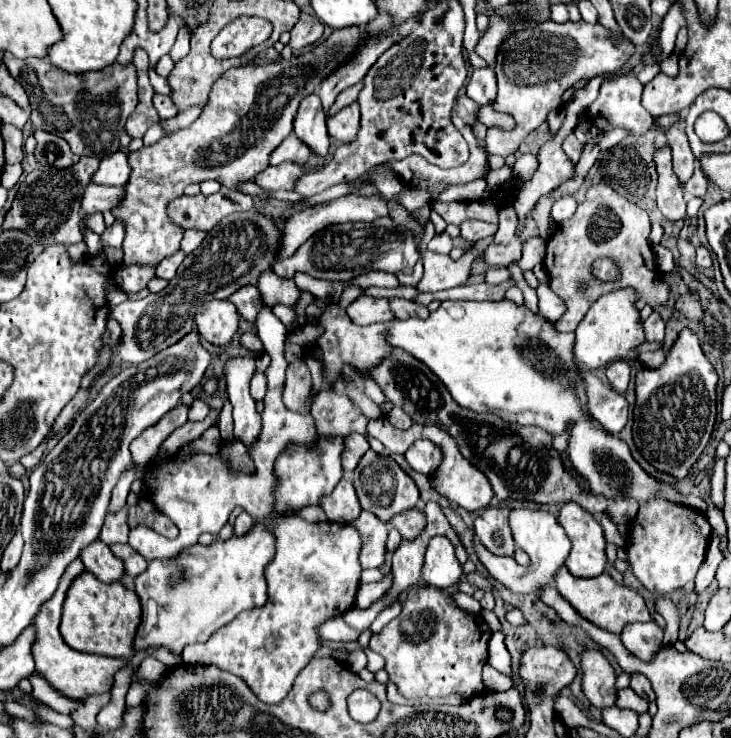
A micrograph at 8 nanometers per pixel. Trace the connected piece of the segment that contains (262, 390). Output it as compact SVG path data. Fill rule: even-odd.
M255 373L250 381L250 394L254 400L261 401L264 399L267 387L267 379L264 373Z

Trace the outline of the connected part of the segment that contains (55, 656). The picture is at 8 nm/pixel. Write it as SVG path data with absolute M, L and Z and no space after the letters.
M80 559L72 561L68 565L68 569L64 571L64 575L60 577L60 585L56 589L56 593L50 597L50 601L46 605L40 607L38 615L32 621L32 627L36 631L36 641L32 645L32 655L36 661L36 671L42 673L50 685L54 685L58 691L62 691L64 695L72 697L72 699L86 699L86 695L94 695L94 693L106 693L112 689L114 683L114 673L124 667L124 663L120 659L112 659L112 657L104 657L104 655L90 655L90 653L80 653L70 649L60 631L60 615L62 615L62 601L64 595L72 583L74 577L80 575L80 571L84 571L84 565Z

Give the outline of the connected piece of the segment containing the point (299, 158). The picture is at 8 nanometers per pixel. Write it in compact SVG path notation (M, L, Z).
M294 133L288 135L284 143L280 143L272 153L270 153L270 165L278 165L284 161L292 161L296 165L304 165L310 159L312 153L308 153L308 147L294 137Z

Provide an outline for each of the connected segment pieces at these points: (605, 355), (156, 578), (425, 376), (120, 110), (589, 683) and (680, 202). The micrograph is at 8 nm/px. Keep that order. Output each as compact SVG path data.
M616 289L608 295L602 295L590 307L584 321L576 329L576 345L574 345L576 357L588 369L605 367L616 359L636 357L634 347L644 341L640 315L638 315L638 309L634 305L636 299L638 299L638 293L634 289Z
M254 523L254 529L244 537L216 541L214 545L208 547L194 545L192 549L184 549L184 553L180 553L174 559L150 561L148 569L134 579L134 591L142 603L142 623L138 625L138 633L134 639L134 651L166 647L174 655L180 655L186 645L208 641L216 629L230 623L238 613L262 607L268 599L264 567L272 559L272 553L274 553L272 533L268 533L264 525Z
M392 349L392 353L384 357L376 369L372 369L372 379L380 385L386 399L390 399L396 407L402 407L414 423L440 425L440 429L448 431L458 441L462 455L488 475L498 499L514 497L542 505L562 505L574 501L594 515L606 509L608 501L604 501L604 497L586 495L578 481L564 469L560 455L550 449L552 437L548 433L536 427L506 423L492 413L474 413L456 405L444 383L404 349Z
M6 51L4 65L28 93L32 107L30 121L36 129L56 133L58 137L66 139L76 155L104 159L118 151L120 133L124 131L126 119L138 105L136 67L132 63L112 63L102 71L68 73L52 65L46 57L18 59Z
M596 649L584 651L580 667L582 667L582 691L590 699L590 703L600 709L614 705L616 675L608 659Z
M660 149L654 155L656 171L658 171L658 209L668 221L682 221L686 217L686 199L682 191L682 183L678 181L674 169L672 169L672 157L670 149Z

